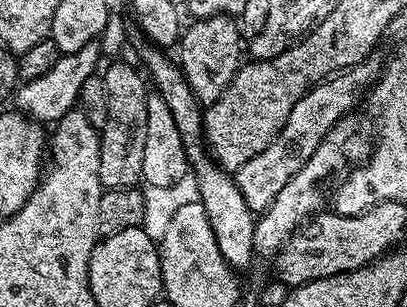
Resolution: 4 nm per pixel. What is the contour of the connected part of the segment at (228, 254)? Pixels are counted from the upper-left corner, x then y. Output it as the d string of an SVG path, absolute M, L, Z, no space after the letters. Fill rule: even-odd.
M145 46L141 56L145 59L144 71L155 87L156 95L167 102L171 116L175 118L175 126L179 129L179 138L183 138L183 146L189 155L192 171L197 172L197 188L201 205L207 210L210 218L211 229L214 230L215 242L219 242L219 254L234 270L242 270L255 260L255 212L249 208L240 193L236 179L226 169L222 168L212 155L207 151L203 135L203 105L191 86L185 81L180 67L168 60L166 53L156 46ZM149 71L149 72L148 72ZM153 79L153 80L152 80Z

